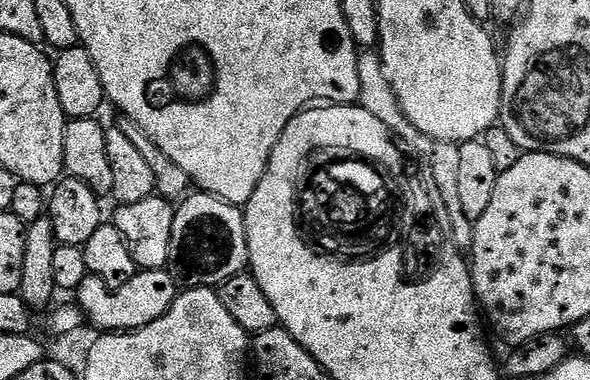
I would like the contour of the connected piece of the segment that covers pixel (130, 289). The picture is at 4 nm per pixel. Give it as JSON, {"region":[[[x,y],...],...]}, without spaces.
{"region":[[[167,269],[140,270],[117,290],[102,284],[102,280],[97,278],[84,278],[74,291],[74,298],[89,327],[97,326],[100,332],[131,332],[141,330],[146,324],[161,318],[170,304],[174,304],[177,293],[178,283]]]}

